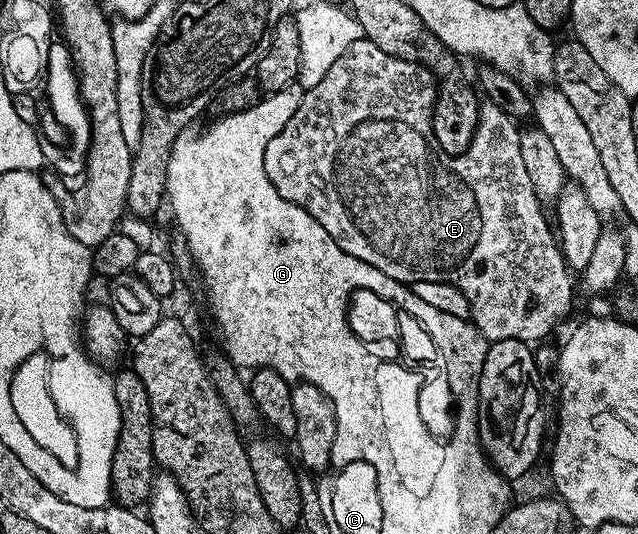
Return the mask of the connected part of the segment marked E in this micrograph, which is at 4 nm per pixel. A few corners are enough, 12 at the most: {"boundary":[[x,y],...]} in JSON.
{"boundary":[[351,42],[267,178],[485,339],[541,342],[571,269],[502,108]]}

